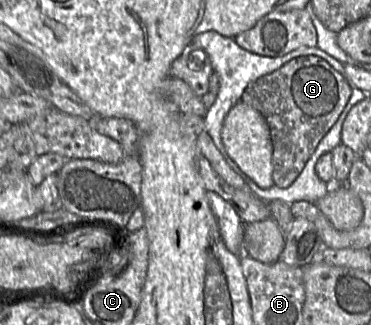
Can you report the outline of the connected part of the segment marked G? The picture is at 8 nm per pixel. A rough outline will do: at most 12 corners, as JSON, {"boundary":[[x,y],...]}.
{"boundary":[[314,55],[246,87],[275,186],[300,175],[353,88]]}

